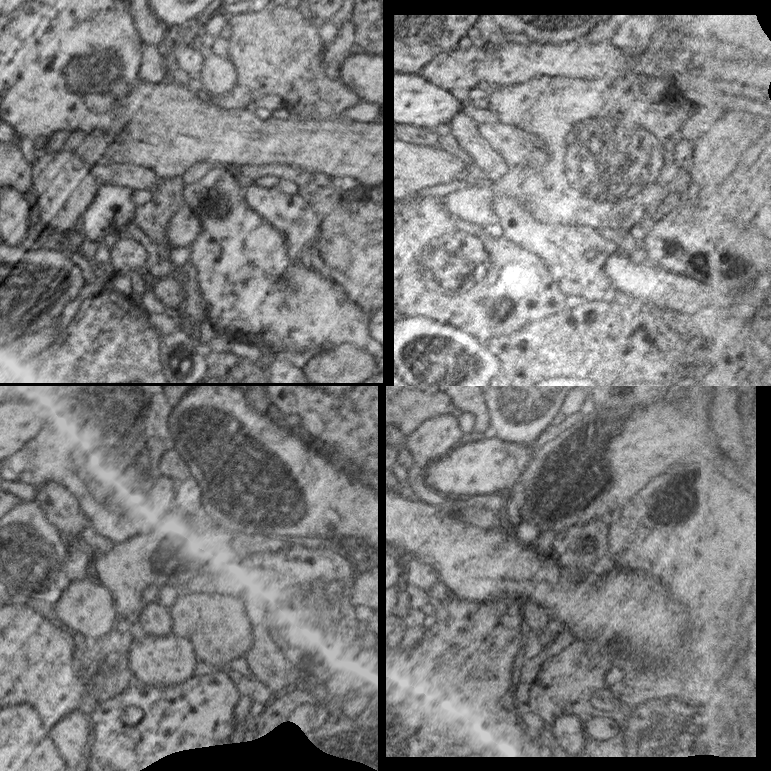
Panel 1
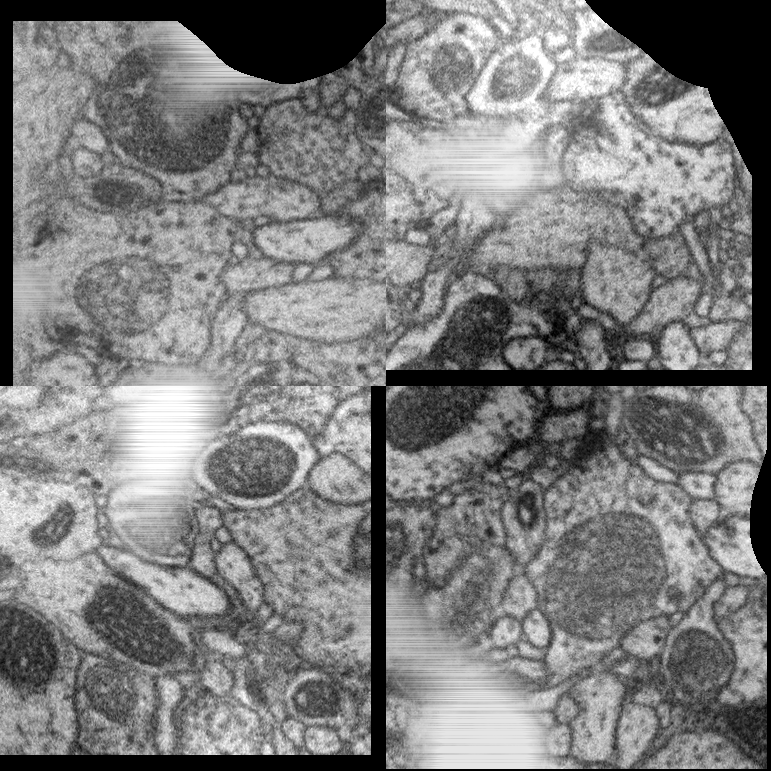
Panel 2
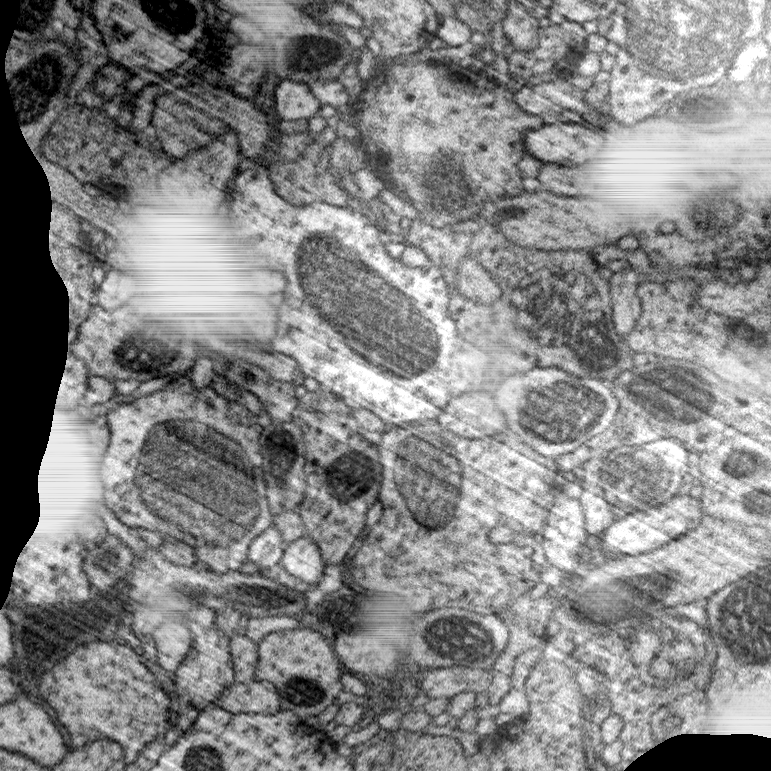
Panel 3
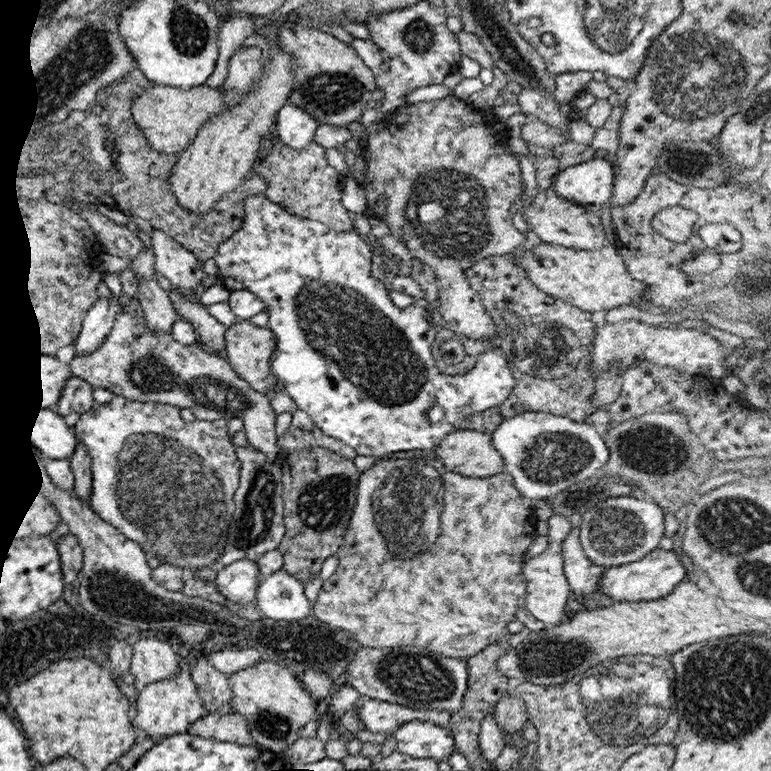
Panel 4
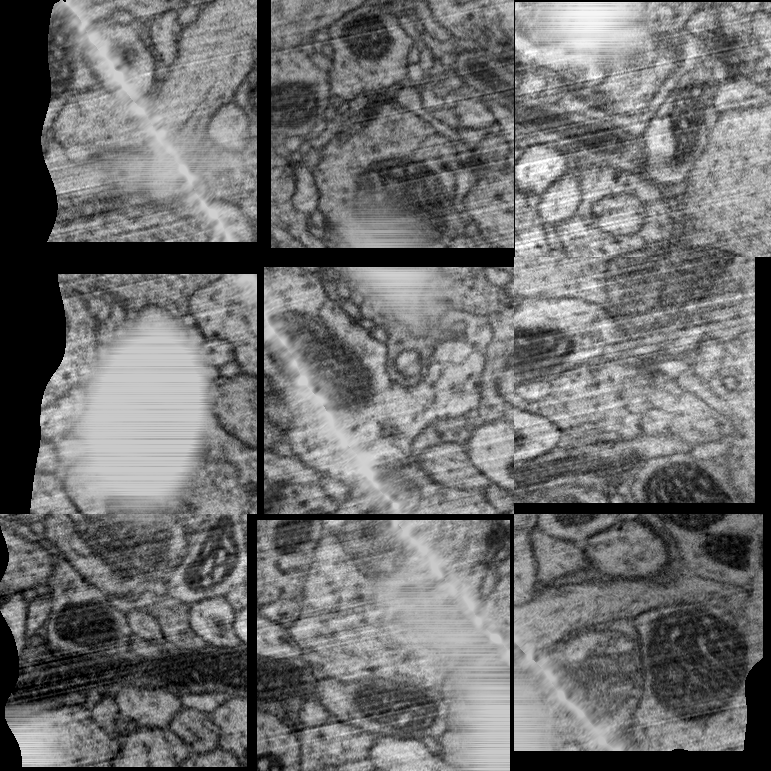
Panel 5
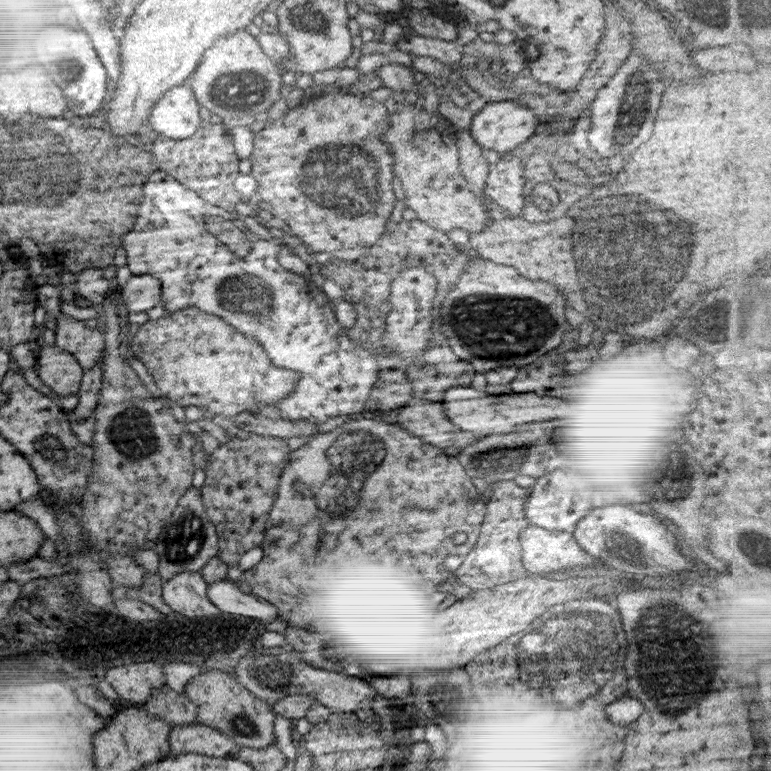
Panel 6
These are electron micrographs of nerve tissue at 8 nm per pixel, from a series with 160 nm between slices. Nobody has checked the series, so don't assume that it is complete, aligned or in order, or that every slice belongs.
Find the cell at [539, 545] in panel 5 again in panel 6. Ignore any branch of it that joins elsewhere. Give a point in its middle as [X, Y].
[543, 552]

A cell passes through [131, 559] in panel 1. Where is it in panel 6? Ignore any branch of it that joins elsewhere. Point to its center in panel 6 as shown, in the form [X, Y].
[132, 739]

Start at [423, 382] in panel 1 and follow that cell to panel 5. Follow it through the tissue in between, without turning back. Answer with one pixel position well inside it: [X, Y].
[508, 455]

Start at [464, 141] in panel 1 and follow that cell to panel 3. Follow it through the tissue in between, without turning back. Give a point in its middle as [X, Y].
[626, 308]

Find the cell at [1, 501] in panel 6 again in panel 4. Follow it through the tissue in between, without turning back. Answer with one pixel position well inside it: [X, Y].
[53, 439]

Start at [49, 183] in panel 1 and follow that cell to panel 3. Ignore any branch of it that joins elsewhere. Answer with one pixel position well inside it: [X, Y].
[195, 185]

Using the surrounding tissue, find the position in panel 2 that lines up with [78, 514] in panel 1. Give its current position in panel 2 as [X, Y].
[642, 628]

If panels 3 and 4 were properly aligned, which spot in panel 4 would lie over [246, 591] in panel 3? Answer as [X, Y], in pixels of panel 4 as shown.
[219, 612]

